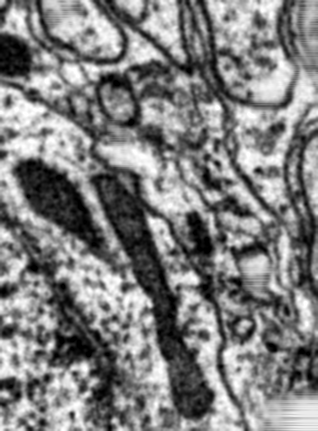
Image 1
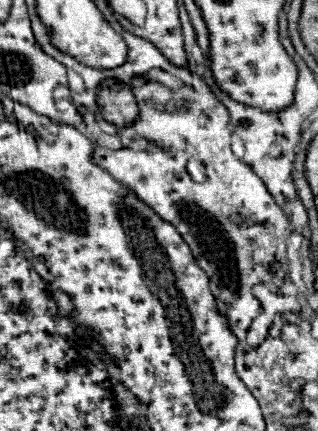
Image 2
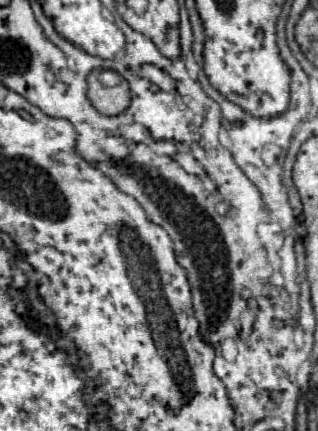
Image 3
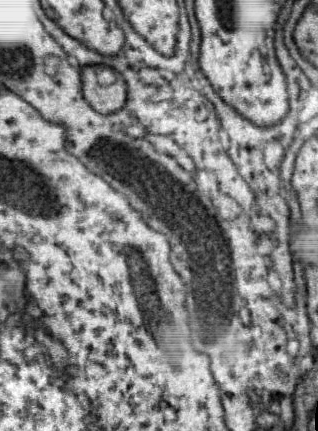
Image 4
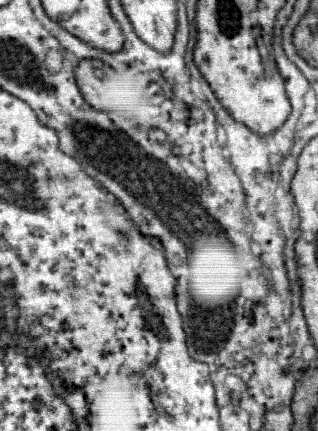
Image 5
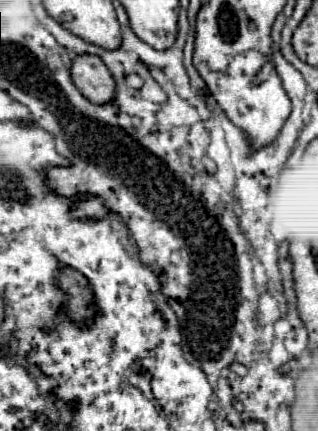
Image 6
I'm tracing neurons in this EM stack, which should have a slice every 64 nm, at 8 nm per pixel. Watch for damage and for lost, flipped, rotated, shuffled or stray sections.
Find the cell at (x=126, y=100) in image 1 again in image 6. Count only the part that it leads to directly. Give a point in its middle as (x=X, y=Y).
(x=92, y=78)

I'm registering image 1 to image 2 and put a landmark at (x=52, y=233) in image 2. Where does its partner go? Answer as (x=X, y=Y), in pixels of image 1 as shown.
(x=41, y=222)

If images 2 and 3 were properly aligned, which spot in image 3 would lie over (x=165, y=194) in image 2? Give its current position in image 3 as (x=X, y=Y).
(x=156, y=189)

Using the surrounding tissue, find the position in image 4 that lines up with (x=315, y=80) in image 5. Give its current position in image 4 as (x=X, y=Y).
(x=315, y=80)

